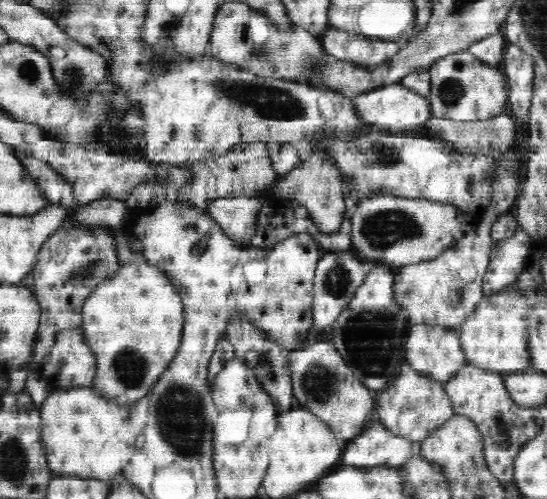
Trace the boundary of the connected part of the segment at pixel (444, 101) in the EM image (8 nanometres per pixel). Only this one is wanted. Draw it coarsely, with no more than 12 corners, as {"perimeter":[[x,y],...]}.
{"perimeter":[[468,49],[428,69],[436,118],[508,111],[507,81]]}

